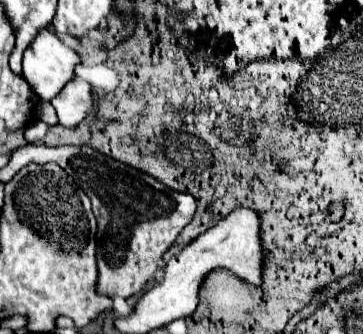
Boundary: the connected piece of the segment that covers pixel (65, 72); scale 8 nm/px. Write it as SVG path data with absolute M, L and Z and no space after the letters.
M40 30L32 46L28 46L28 50L24 52L22 76L28 80L32 90L36 90L36 94L42 100L50 100L58 94L60 88L64 88L66 82L74 80L74 68L78 64L80 64L80 56L72 48L68 48L62 40L58 40L58 36L52 30Z

